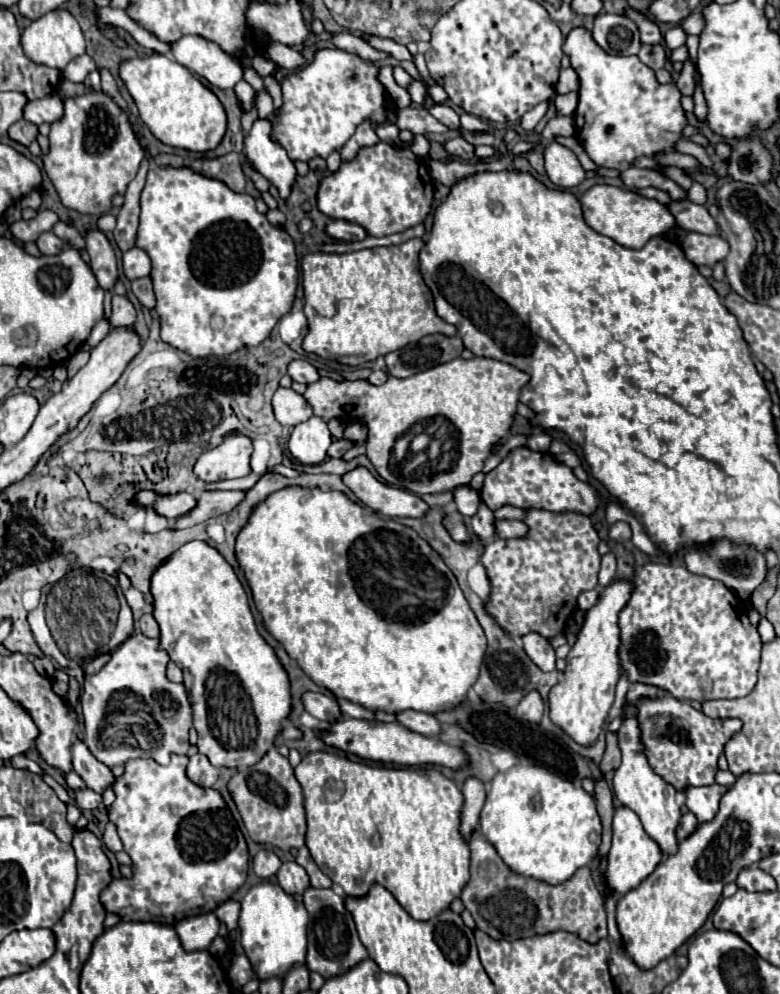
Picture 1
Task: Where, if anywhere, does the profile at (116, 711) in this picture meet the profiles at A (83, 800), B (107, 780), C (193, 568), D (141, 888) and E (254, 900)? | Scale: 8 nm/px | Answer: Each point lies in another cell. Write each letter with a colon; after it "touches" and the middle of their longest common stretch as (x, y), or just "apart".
A: apart
B: touches (95, 757)
C: touches (190, 702)
D: touches (155, 761)
E: apart

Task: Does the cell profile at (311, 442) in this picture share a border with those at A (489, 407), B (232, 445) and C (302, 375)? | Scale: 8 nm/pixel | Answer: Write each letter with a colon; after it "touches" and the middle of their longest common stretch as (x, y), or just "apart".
A: touches (320, 417)
B: apart
C: apart

